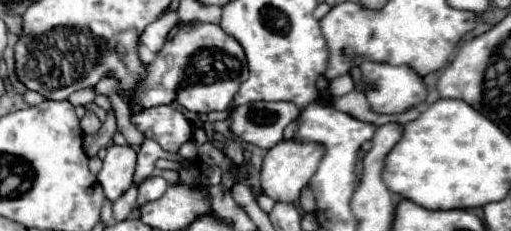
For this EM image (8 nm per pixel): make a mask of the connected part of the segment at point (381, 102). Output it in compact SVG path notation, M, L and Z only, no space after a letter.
M363 61L361 65L363 79L369 83L367 99L375 113L403 113L413 107L423 107L427 99L427 87L423 77L419 77L409 65L389 65L377 61Z

